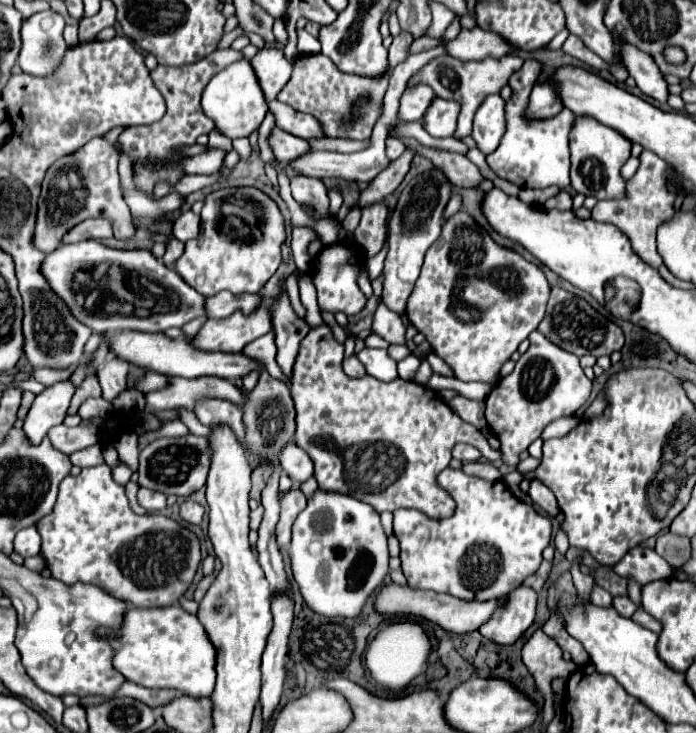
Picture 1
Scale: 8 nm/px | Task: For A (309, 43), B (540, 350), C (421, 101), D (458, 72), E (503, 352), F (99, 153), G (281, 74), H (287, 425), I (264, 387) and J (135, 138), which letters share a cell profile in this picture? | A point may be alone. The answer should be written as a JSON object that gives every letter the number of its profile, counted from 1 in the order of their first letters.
{"A":1,"B":2,"C":3,"D":4,"E":5,"F":6,"G":7,"H":8,"I":8,"J":9}

